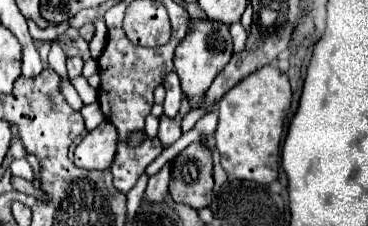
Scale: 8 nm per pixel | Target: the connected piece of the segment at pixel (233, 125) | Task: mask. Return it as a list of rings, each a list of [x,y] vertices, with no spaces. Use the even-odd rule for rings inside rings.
[[[273,64],[243,78],[219,102],[219,124],[215,130],[215,148],[221,154],[221,166],[227,174],[269,184],[279,170],[279,144],[283,122],[291,104],[291,86],[287,74]]]

